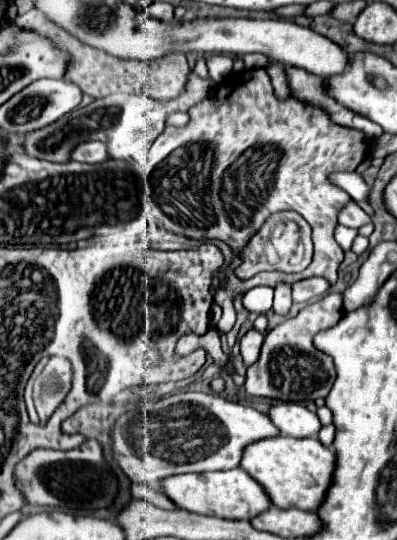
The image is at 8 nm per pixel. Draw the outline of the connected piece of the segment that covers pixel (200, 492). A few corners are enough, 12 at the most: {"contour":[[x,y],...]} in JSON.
{"contour":[[244,469],[160,481],[180,509],[246,519],[270,507]]}

